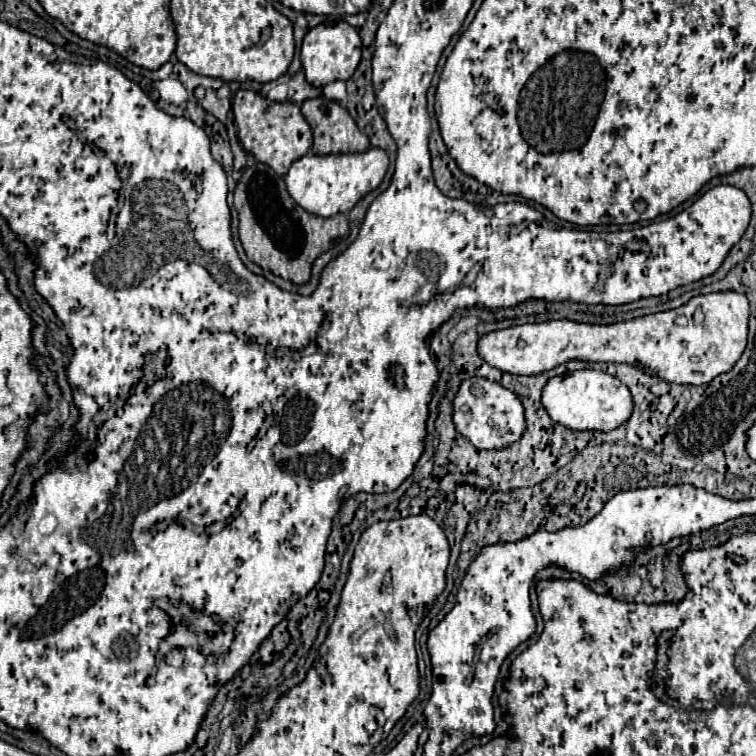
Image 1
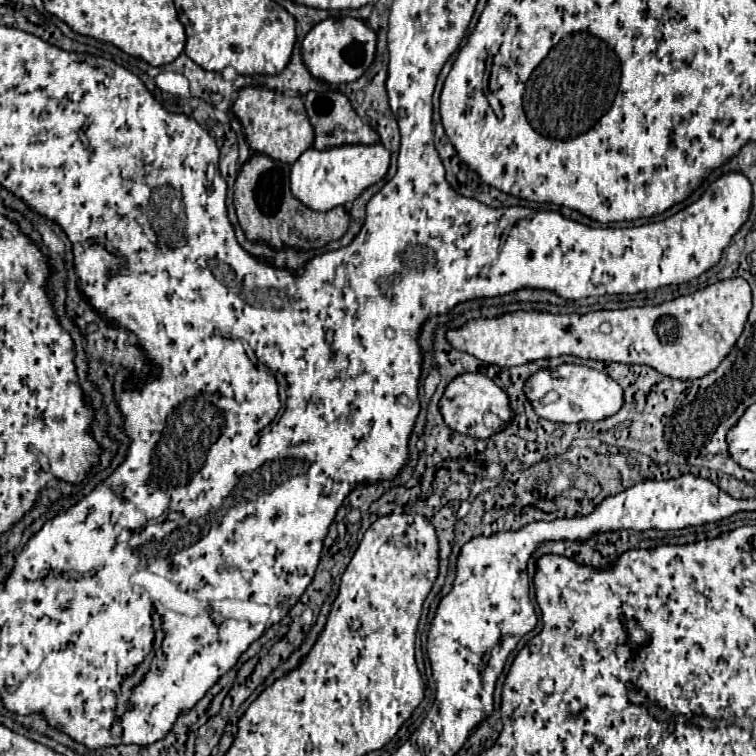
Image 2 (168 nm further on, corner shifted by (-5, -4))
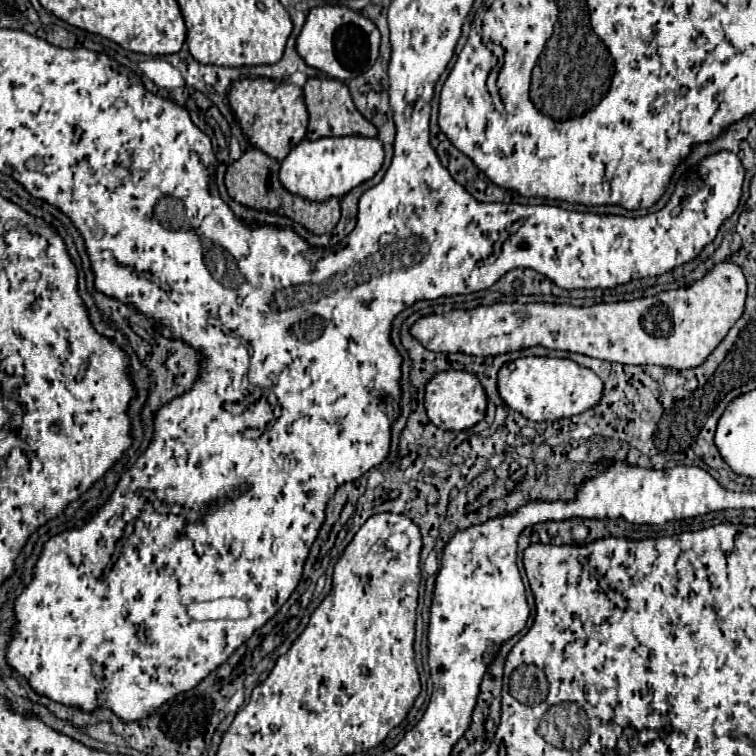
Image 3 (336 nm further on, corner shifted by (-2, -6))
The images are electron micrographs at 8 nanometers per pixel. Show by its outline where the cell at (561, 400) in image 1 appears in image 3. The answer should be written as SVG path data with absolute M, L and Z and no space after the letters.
M532 356L532 358L518 358L508 362L498 372L498 392L504 404L524 418L542 422L542 420L558 420L570 418L592 408L600 402L602 382L592 370L572 362L570 358L546 358L546 356Z

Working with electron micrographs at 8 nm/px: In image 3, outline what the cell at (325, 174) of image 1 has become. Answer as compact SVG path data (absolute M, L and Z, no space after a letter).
M356 134L338 136L338 138L324 136L318 140L304 138L282 160L280 182L288 192L308 200L322 202L324 198L332 198L332 196L342 198L358 184L370 180L382 168L382 160L384 160L384 150L378 138L364 138Z

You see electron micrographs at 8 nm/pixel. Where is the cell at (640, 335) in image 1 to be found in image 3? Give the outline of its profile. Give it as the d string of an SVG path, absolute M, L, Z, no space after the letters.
M724 260L712 266L704 278L688 288L664 290L650 298L630 302L594 304L576 308L570 304L490 304L472 310L450 310L418 318L410 334L432 352L464 352L472 356L496 356L528 346L568 350L590 358L620 364L658 364L664 368L696 368L722 342L724 334L744 312L746 278L738 264Z

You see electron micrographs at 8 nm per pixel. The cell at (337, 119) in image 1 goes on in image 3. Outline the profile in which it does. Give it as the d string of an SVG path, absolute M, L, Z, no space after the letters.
M308 78L304 84L304 100L308 106L308 114L310 114L310 124L308 124L308 132L306 138L308 140L316 140L316 138L324 138L324 136L376 136L376 128L356 110L348 86L340 80L334 78Z

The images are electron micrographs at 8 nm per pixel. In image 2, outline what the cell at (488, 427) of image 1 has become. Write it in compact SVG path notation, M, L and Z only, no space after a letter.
M463 374L463 376L457 376L445 390L441 402L441 414L445 418L445 424L459 432L459 434L465 434L465 436L471 436L471 438L479 438L479 440L485 440L485 438L491 438L495 432L493 430L485 430L485 424L483 424L483 416L485 412L491 412L495 414L501 422L503 422L503 428L509 428L511 422L513 422L513 408L509 404L509 398L507 394L487 376L483 374Z

